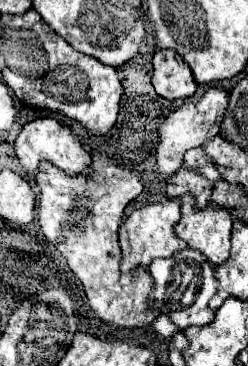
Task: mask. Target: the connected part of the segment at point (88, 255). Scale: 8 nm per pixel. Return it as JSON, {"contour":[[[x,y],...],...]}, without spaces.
{"contour":[[[96,154],[94,162],[80,176],[66,176],[58,168],[54,168],[52,164],[44,162],[38,168],[36,184],[40,188],[40,204],[38,204],[40,228],[42,228],[44,236],[64,254],[72,272],[82,282],[84,292],[86,292],[88,302],[90,302],[90,308],[96,312],[98,320],[102,320],[108,326],[126,328],[126,330],[146,328],[148,324],[152,324],[160,316],[160,312],[148,308],[148,292],[152,290],[152,276],[148,270],[137,268],[139,271],[137,270],[134,282],[128,284],[128,286],[120,284],[120,256],[122,256],[122,252],[120,252],[120,246],[118,246],[118,228],[122,224],[124,208],[132,200],[136,200],[138,194],[142,192],[142,182],[138,180],[138,176],[130,170],[118,168],[114,164],[114,160],[110,160],[108,156]]]}

